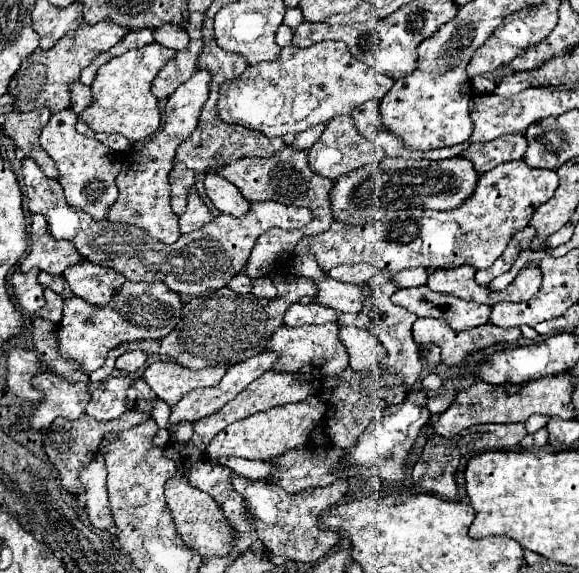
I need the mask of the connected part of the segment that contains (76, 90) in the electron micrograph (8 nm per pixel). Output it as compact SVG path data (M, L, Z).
M79 80L69 84L69 92L71 92L71 110L79 116L85 108L89 108L93 104L93 96L91 96L91 86L81 84Z

